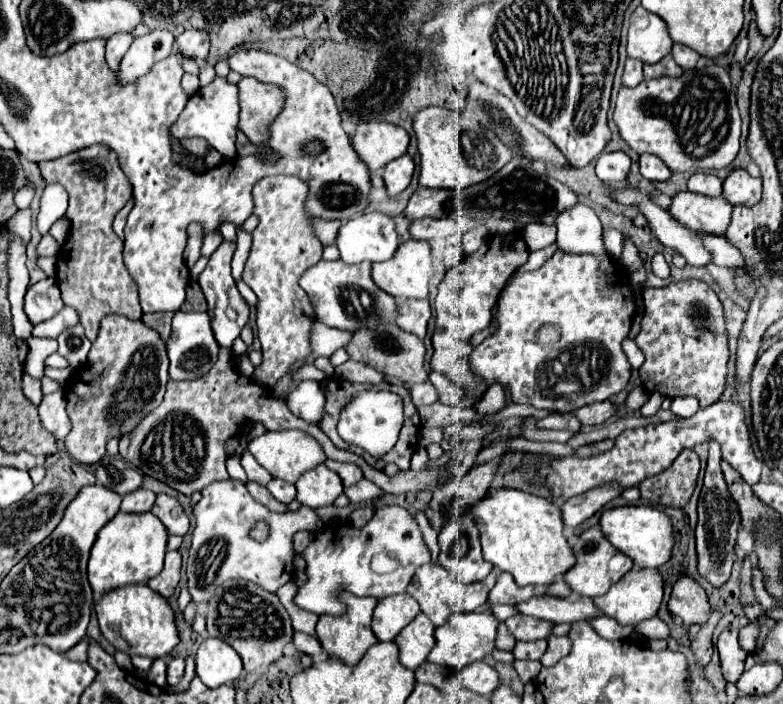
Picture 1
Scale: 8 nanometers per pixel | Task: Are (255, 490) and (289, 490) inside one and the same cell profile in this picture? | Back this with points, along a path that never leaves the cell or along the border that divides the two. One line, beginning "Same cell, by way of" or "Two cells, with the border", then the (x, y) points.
Two cells, with the border (266, 486), (268, 491), (274, 496), (274, 499), (287, 506)

